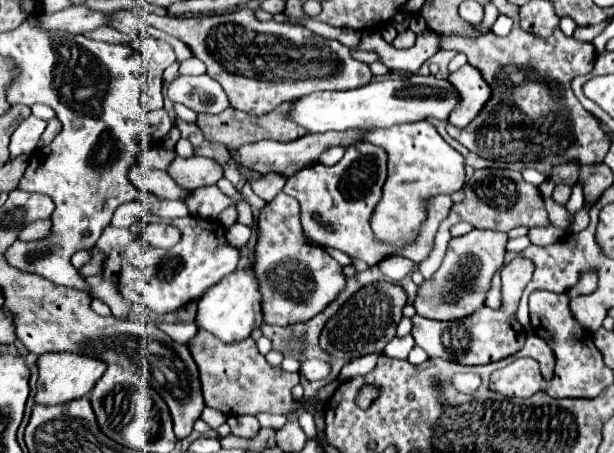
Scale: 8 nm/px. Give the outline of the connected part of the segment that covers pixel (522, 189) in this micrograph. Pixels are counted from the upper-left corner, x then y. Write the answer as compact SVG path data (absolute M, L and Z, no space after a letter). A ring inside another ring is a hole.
M491 167L491 169L479 169L473 173L473 177L465 183L463 187L465 191L465 199L463 203L457 203L453 205L451 209L451 215L441 223L439 227L439 233L435 237L435 247L429 255L429 259L425 259L421 265L419 265L419 271L425 279L431 279L433 273L441 267L445 252L450 241L451 234L450 229L453 225L461 223L461 221L467 221L471 223L475 229L493 229L493 231L511 231L513 227L517 225L525 225L525 227L537 227L537 225L549 225L549 219L547 219L547 211L545 211L545 205L543 205L543 197L539 193L539 189L527 181L523 181L521 173L515 171L515 169L497 169L497 167ZM491 203L509 203L509 209L507 211L501 211L497 209L495 205Z

